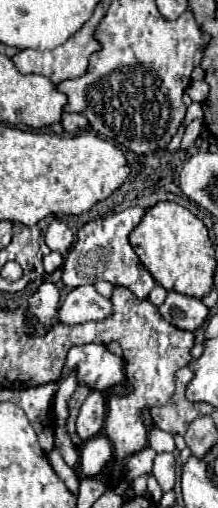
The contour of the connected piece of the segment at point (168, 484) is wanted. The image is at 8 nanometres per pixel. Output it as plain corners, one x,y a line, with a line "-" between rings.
158,454
154,458
152,474
158,480
162,492
172,490
174,482
176,482
176,460
174,460
174,454

